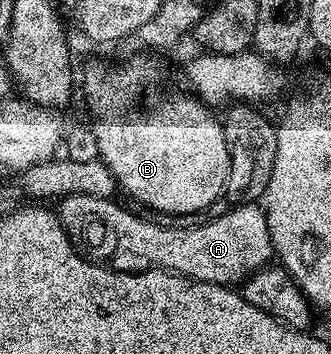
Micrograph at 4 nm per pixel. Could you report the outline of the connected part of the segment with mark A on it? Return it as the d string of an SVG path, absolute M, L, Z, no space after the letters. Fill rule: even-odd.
M67 194L57 204L58 221L65 228L74 249L95 264L113 264L117 269L132 271L143 268L168 270L172 274L181 274L184 278L195 278L198 282L233 287L258 273L272 258L266 212L258 204L235 205L230 208L234 210L204 223L203 226L161 226L158 222L145 222L140 215L125 210L114 198Z

